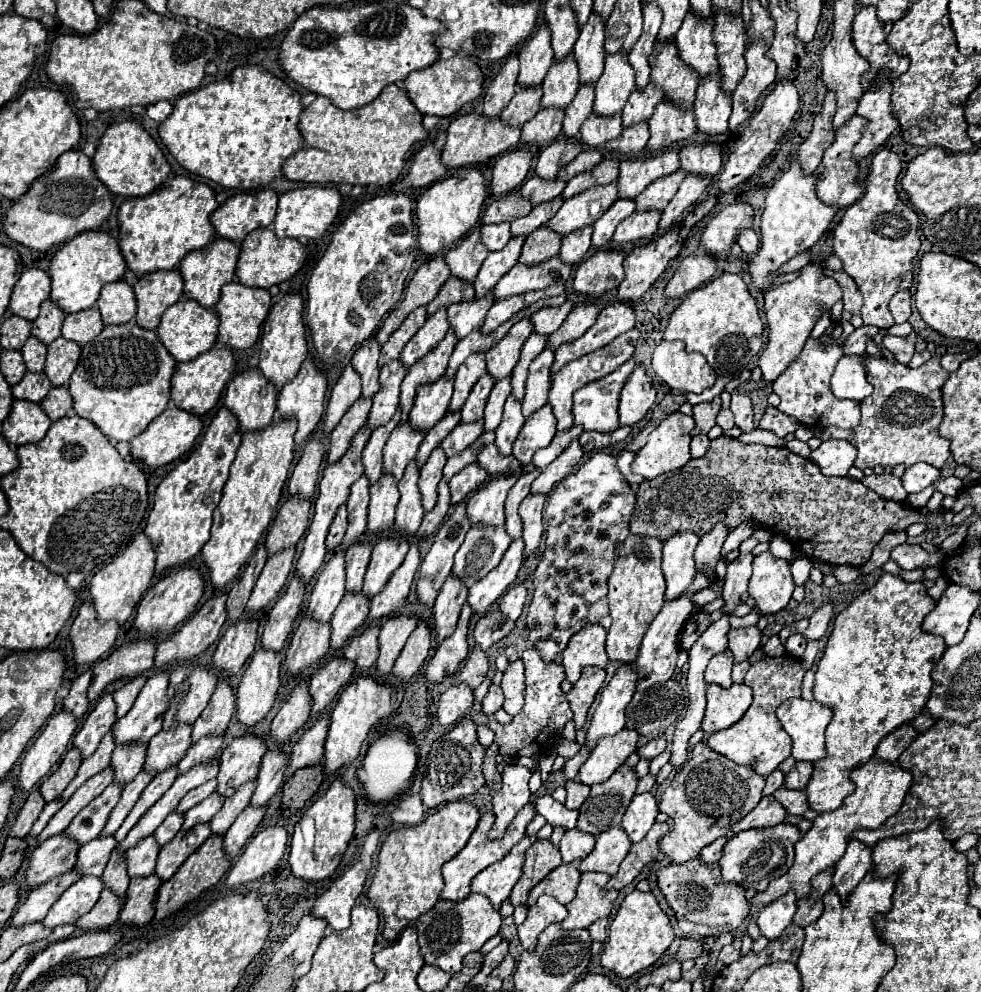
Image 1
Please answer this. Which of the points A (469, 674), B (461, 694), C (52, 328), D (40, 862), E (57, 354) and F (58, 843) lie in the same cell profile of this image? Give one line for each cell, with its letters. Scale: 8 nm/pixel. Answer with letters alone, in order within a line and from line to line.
A
B
C
D F
E

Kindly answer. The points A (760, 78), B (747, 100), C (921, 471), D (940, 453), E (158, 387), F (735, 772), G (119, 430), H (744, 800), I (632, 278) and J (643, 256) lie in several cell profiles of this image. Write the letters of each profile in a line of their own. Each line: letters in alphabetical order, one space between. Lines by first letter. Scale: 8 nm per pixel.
A B
C
D
E G
F H
I J

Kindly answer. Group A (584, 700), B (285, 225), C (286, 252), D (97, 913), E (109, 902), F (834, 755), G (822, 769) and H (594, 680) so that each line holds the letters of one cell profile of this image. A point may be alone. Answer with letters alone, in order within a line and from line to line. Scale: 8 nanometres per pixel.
A H
B
C
D E
F G

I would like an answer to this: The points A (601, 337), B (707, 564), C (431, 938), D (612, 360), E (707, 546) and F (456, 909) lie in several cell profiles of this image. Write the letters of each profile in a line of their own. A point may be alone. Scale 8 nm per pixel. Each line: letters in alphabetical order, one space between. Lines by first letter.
A
B E
C F
D

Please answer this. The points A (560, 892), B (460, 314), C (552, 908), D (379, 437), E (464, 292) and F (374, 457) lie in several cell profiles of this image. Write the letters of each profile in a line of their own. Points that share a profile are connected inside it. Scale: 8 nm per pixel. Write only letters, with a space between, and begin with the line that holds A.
A
B
C
D F
E

